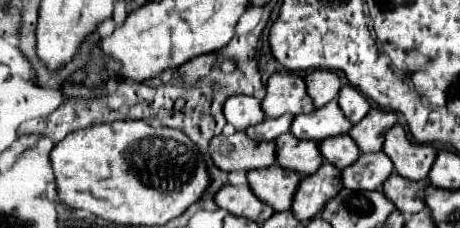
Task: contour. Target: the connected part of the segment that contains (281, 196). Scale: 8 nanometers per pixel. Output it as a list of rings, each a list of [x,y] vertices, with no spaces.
[[[271,165],[261,171],[249,171],[249,187],[253,193],[271,205],[275,211],[287,211],[293,205],[293,195],[297,193],[297,183],[301,183],[301,173],[285,171],[281,165]]]

